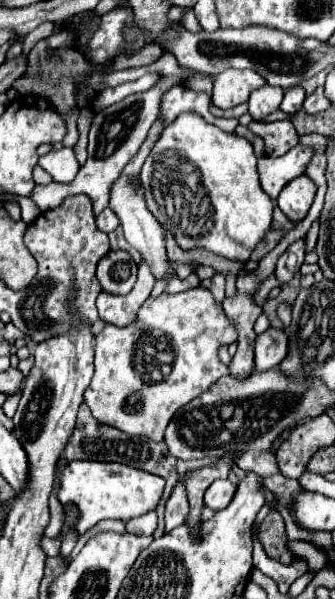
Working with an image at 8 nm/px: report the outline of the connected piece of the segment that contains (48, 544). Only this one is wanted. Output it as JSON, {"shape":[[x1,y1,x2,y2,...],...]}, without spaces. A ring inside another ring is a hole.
{"shape":[[59,534,57,538,43,537,41,540,41,547,45,550,46,556,55,558,55,556,59,556,61,542,63,542,63,534]]}

